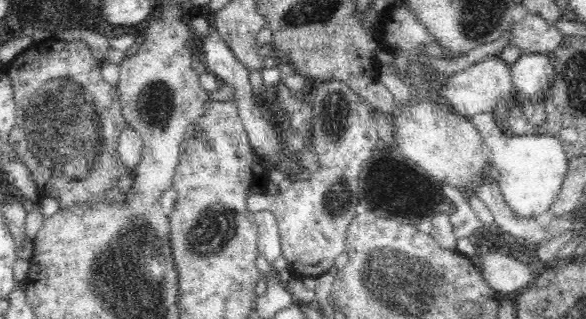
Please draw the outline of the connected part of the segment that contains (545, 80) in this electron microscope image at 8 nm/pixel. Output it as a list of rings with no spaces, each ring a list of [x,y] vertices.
[[[523,54],[515,63],[510,66],[513,92],[522,94],[527,101],[543,102],[544,94],[551,86],[552,79],[555,78],[555,70],[547,55],[543,54]]]

